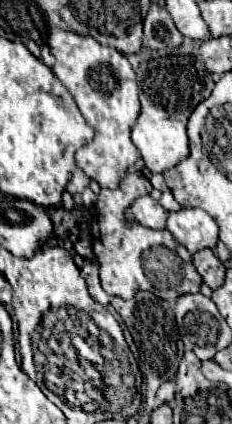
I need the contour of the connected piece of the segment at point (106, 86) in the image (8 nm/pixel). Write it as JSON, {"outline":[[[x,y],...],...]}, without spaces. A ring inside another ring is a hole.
{"outline":[[[52,27],[46,43],[56,57],[56,65],[52,67],[54,75],[70,91],[82,117],[94,129],[94,139],[76,151],[76,165],[90,179],[96,179],[100,187],[112,189],[140,157],[136,145],[130,141],[130,127],[140,113],[136,75],[120,51],[114,47],[104,47],[92,37],[82,37],[72,31]]]}

